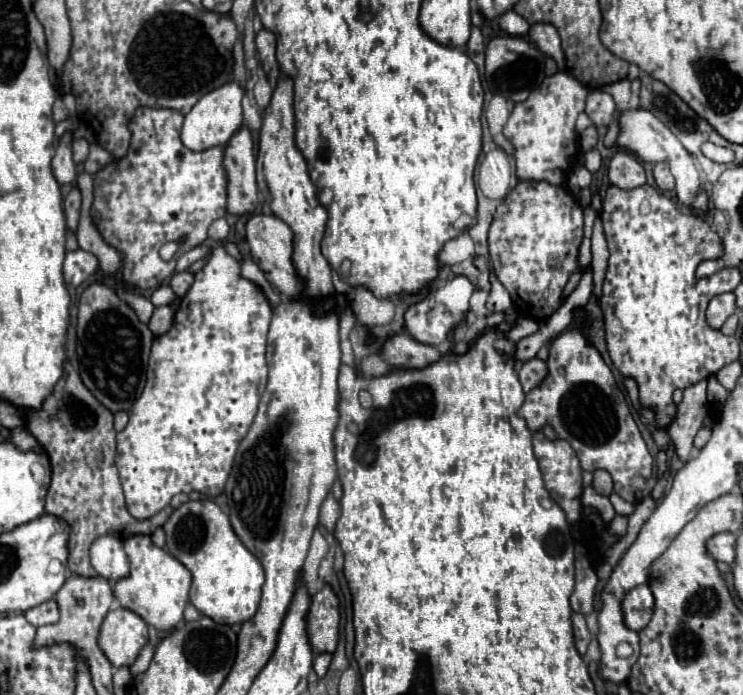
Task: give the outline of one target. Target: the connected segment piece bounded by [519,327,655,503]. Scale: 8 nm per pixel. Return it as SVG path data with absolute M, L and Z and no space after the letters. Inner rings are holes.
M581 327L567 329L557 339L551 341L547 369L549 369L547 377L541 381L539 387L535 387L533 391L525 395L525 403L519 409L519 415L525 419L527 427L531 431L541 431L545 425L551 425L557 437L567 441L575 449L583 471L593 473L597 469L605 469L611 475L613 491L619 497L623 497L629 503L639 503L641 499L645 499L655 487L655 481L651 481L653 479L653 457L641 437L641 431L635 419L631 417L631 411L625 403L625 395L617 387L611 369L603 361L601 353L583 335Z

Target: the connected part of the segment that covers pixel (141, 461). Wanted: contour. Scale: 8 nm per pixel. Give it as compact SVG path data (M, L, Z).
M223 245L213 249L207 265L195 275L195 283L181 299L173 327L153 339L147 385L129 411L129 423L117 433L119 477L129 513L143 521L157 515L173 495L199 491L207 497L223 493L241 439L247 435L261 395L267 385L265 345L273 309L261 287L241 277L241 263Z

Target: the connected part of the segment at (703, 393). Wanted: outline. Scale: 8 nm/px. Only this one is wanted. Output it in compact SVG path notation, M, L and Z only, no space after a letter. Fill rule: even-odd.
M699 381L683 389L683 401L677 405L677 413L667 427L679 461L687 461L693 449L693 437L703 425L709 413L707 403L707 381Z

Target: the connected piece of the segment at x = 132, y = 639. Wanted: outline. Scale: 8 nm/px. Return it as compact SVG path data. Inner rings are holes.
M119 607L115 611L109 611L107 617L103 619L101 631L99 631L99 647L105 653L105 657L111 661L115 667L129 667L137 659L139 651L147 645L147 623L133 611Z

